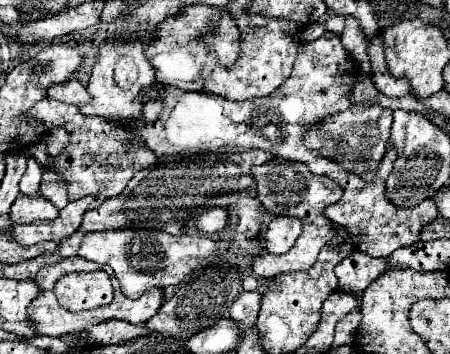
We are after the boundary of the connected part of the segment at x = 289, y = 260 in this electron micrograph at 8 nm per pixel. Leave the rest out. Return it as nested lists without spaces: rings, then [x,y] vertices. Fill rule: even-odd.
[[[293,161],[265,163],[261,167],[255,167],[253,179],[255,179],[255,193],[257,193],[255,197],[261,201],[261,207],[267,213],[297,217],[303,223],[303,231],[301,231],[297,243],[285,255],[261,255],[259,259],[253,259],[253,273],[261,279],[269,279],[279,273],[309,269],[317,261],[321,247],[327,241],[331,241],[331,235],[335,233],[335,231],[331,231],[331,227],[335,227],[335,223],[331,223],[329,219],[323,219],[323,207],[341,199],[339,185],[327,177],[313,175],[301,163],[293,163]]]

